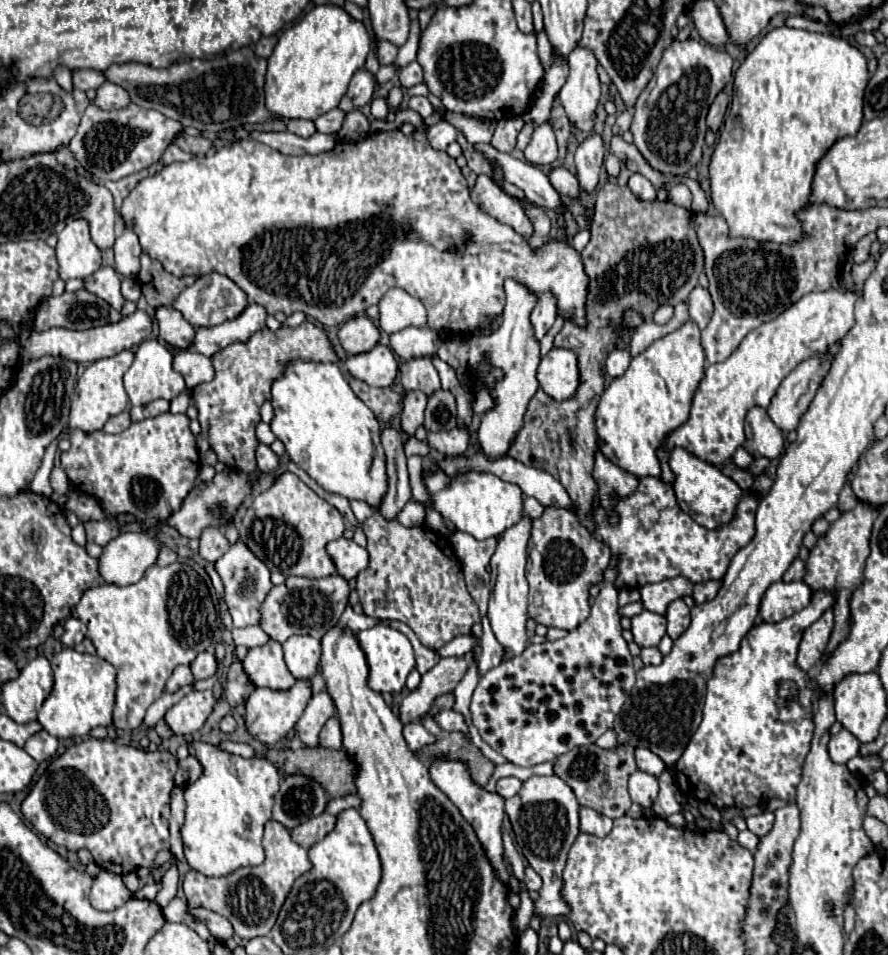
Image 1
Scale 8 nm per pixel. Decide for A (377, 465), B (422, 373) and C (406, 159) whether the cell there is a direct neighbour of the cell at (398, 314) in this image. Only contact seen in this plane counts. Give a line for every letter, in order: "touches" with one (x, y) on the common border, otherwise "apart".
A: apart
B: apart
C: touches (410, 295)

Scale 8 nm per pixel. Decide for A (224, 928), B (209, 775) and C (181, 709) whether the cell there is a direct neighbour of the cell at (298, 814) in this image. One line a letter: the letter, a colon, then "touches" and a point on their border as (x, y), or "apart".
A: apart
B: touches (274, 796)
C: apart

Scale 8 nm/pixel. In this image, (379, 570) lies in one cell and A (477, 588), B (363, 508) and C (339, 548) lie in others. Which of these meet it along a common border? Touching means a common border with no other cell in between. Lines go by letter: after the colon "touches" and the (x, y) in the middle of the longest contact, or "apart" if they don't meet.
A: touches (464, 578)
B: touches (368, 517)
C: touches (365, 567)

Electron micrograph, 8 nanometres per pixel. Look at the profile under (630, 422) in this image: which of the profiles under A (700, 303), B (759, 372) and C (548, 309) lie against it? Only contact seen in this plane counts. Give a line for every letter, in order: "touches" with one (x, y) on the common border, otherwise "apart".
A: touches (696, 323)
B: touches (680, 424)
C: apart

